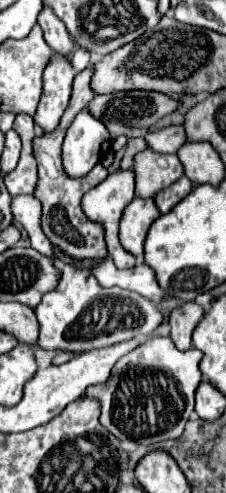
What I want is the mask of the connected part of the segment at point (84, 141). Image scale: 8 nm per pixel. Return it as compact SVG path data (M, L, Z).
M82 110L74 122L70 124L64 148L62 148L62 162L68 176L80 178L92 170L96 162L108 152L110 148L110 134L106 126L96 120L88 110Z

